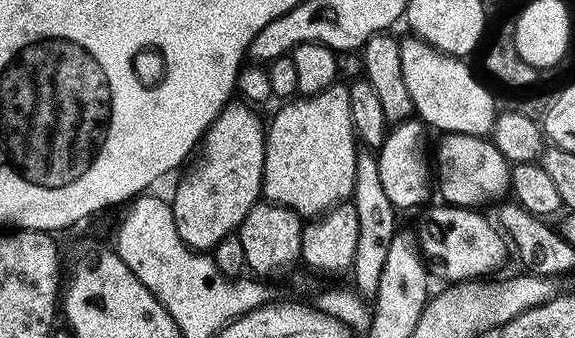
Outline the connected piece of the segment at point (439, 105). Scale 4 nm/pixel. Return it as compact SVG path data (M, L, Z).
M406 38L399 39L401 74L405 77L405 89L409 89L409 97L415 106L414 114L428 128L436 127L439 133L490 136L497 108L486 85L463 64L466 62L462 58L446 55L421 39Z

